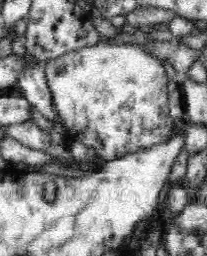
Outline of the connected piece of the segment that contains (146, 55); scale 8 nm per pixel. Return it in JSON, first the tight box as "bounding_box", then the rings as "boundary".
{"bounding_box":[44,42,177,161],"boundary":[[[98,42],[94,47],[71,51],[46,61],[44,67],[47,85],[60,113],[60,121],[66,128],[67,142],[79,142],[96,151],[107,161],[121,158],[127,153],[148,149],[156,143],[166,141],[177,124],[170,117],[168,106],[168,77],[162,60],[140,43]]]}

